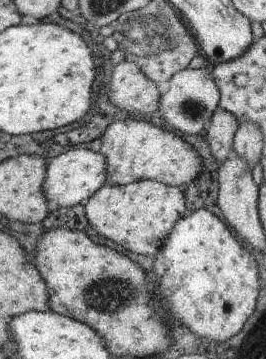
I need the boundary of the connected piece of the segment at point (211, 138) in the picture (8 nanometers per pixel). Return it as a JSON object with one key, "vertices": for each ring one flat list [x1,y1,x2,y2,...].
{"vertices":[[219,107,215,109,205,133,210,150,218,163,223,163,232,154,234,136,239,124,239,120,228,110]]}

